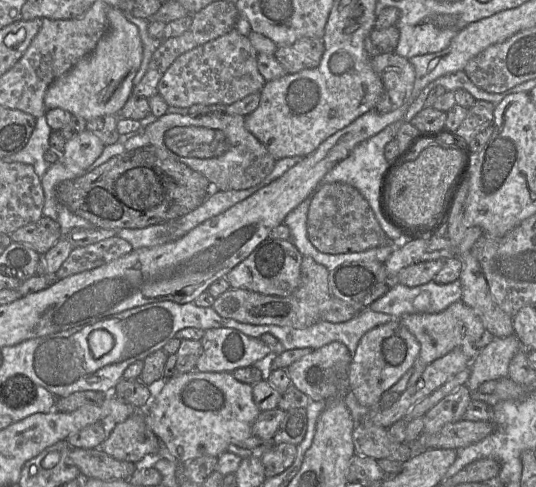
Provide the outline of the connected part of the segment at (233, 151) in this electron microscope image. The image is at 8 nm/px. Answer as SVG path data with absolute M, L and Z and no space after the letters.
M166 113L142 130L153 145L204 175L215 190L244 190L259 184L274 168L276 160L245 128L245 116Z

